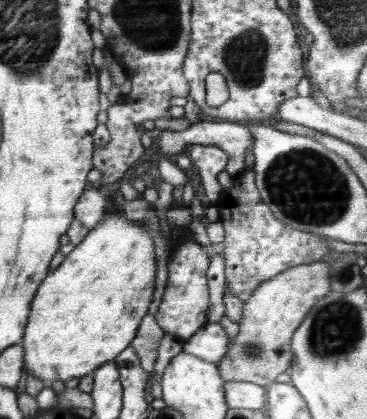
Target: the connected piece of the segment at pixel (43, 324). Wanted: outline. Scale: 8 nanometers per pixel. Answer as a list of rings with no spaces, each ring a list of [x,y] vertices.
[[[122,215],[105,216],[98,225],[89,231],[89,234],[84,237],[80,244],[75,245],[75,248],[64,258],[64,262],[42,281],[40,288],[37,290],[36,297],[32,302],[26,334],[20,343],[24,347],[27,374],[38,377],[42,380],[45,387],[50,388],[55,380],[65,382],[73,378],[82,378],[86,374],[94,372],[100,365],[114,360],[137,337],[137,330],[140,328],[146,314],[148,314],[148,306],[150,306],[152,292],[154,292],[156,272],[158,272],[158,266],[156,266],[156,254],[154,254],[154,248],[152,248],[152,236],[148,236],[146,228],[140,226],[138,221],[128,220],[126,217],[122,217]]]

